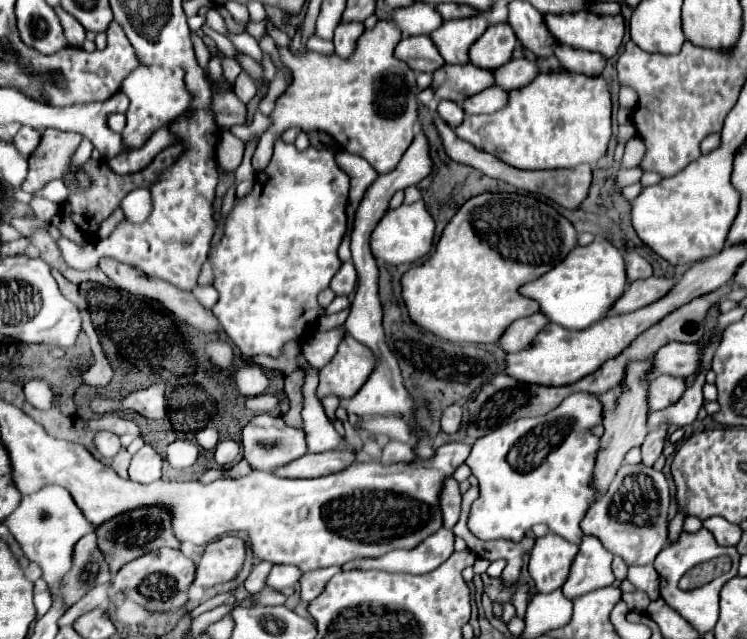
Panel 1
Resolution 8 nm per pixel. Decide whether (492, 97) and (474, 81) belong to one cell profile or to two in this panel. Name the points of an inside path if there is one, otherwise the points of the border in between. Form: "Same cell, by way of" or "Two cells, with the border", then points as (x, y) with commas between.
Two cells, with the border (461, 107), (463, 105), (463, 102), (466, 99), (469, 99), (469, 96), (477, 95), (479, 92), (485, 91), (487, 88), (493, 87), (494, 85)

